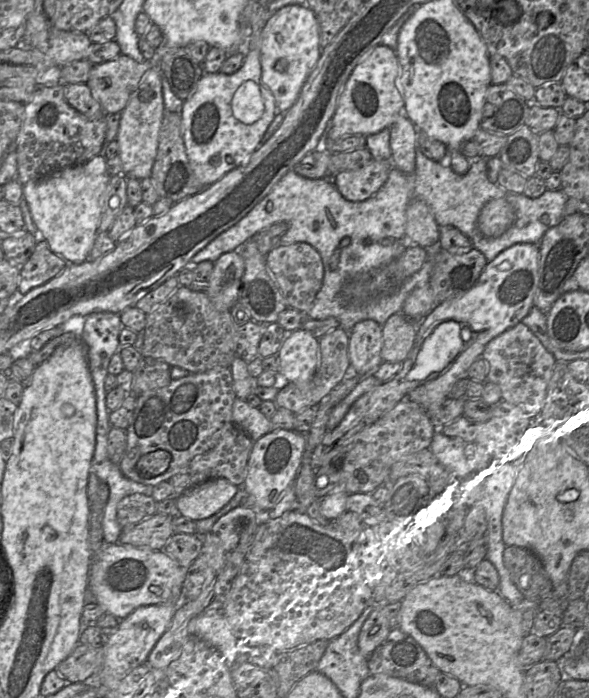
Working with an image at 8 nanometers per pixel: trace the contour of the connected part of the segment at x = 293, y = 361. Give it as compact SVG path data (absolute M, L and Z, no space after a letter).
M302 328L289 332L279 352L280 379L285 383L310 381L319 365L319 339Z

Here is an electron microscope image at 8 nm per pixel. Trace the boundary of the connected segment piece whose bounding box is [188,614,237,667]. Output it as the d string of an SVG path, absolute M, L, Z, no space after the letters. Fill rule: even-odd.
M213 614L193 619L189 634L215 647L232 667L237 658L237 638L223 614Z

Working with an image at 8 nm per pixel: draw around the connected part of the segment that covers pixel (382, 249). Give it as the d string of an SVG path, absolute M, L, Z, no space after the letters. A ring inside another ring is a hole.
M417 149L416 166L412 174L393 167L382 188L369 199L360 202L346 200L331 179L310 179L291 170L244 218L213 239L190 262L192 265L203 261L214 263L222 254L235 251L256 233L284 222L288 229L281 237L280 244L309 243L319 252L324 266L322 286L305 315L314 320L336 318L339 327L347 333L362 320L370 319L384 325L392 315L402 312L405 300L415 288L429 283L434 268L434 248L426 248L427 259L421 269L394 293L374 295L367 300L348 300L343 295L344 286L355 277L390 263L414 245L405 236L406 210L413 199L420 199L427 204L440 228L453 226L464 233L488 262L516 244L539 244L545 233L565 218L564 209L569 199L565 193L561 190L547 190L536 199L510 193L489 180L489 158L477 158L466 174L459 175L446 162L430 160ZM498 198L504 198L511 204L515 221L501 236L489 238L479 231L477 220L483 206Z

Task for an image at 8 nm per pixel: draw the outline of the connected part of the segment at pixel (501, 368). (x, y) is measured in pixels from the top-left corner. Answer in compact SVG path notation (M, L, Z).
M518 323L494 338L485 348L482 357L489 365L488 381L496 384L501 389L504 401L520 408L528 415L538 415L541 412L547 398L557 360L527 326Z

